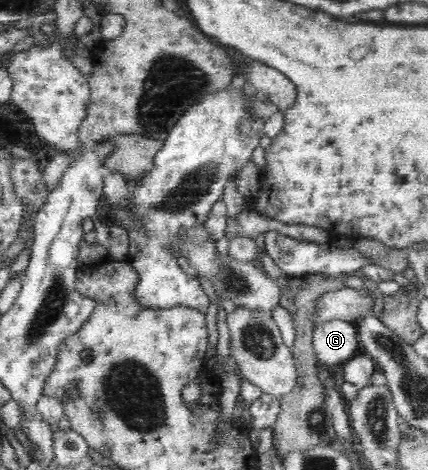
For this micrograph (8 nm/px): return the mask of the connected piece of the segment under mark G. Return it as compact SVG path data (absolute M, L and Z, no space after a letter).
M336 317L317 323L312 344L322 365L345 363L361 352L358 332L351 321Z

